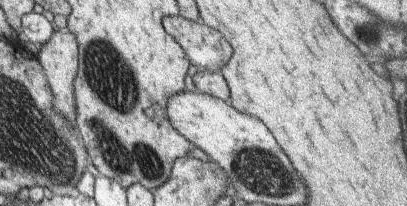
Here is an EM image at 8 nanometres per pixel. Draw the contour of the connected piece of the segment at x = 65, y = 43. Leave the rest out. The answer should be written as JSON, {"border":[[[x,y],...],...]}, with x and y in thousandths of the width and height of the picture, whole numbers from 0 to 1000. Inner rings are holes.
{"border":[[[135,141],[115,209],[91,267],[120,422],[133,447],[133,524],[157,553],[172,592],[187,573],[182,524],[179,388],[192,350],[194,223],[189,184],[172,155]]]}

